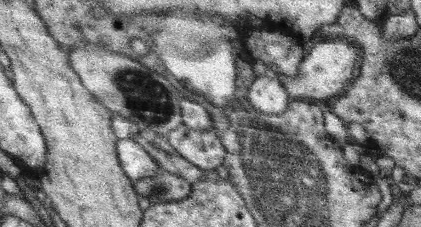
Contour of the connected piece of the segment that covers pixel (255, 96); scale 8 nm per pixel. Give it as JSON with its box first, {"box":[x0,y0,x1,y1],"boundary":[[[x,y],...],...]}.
{"box":[247,73,290,115],"boundary":[[[274,73],[257,76],[250,85],[247,98],[249,103],[263,113],[279,115],[286,111],[290,95]]]}

